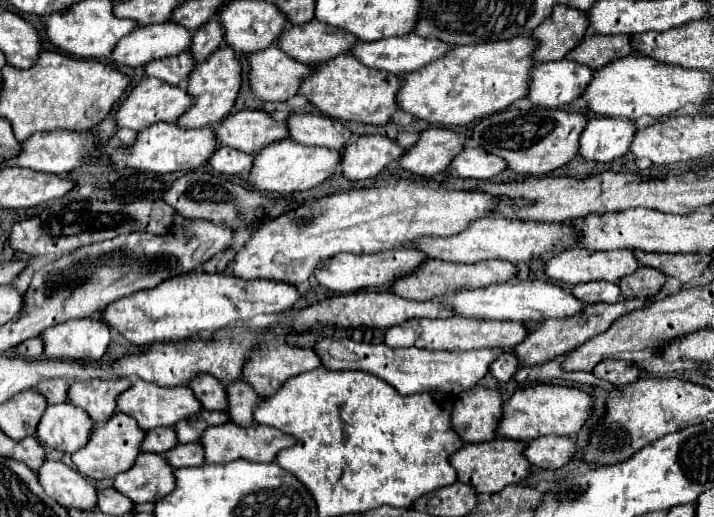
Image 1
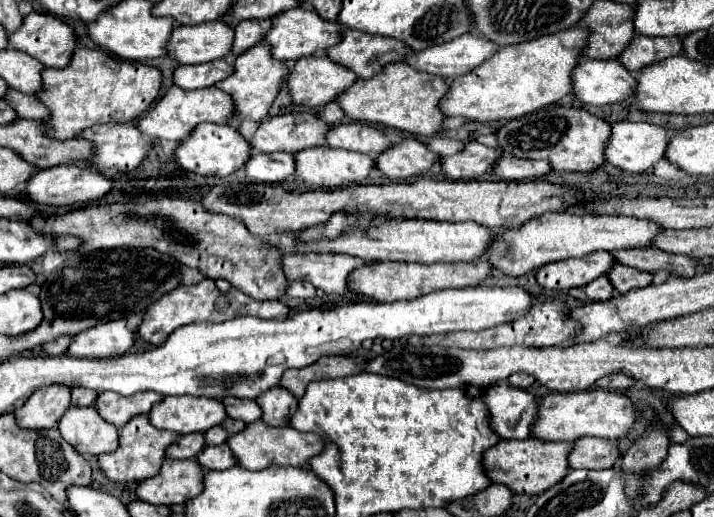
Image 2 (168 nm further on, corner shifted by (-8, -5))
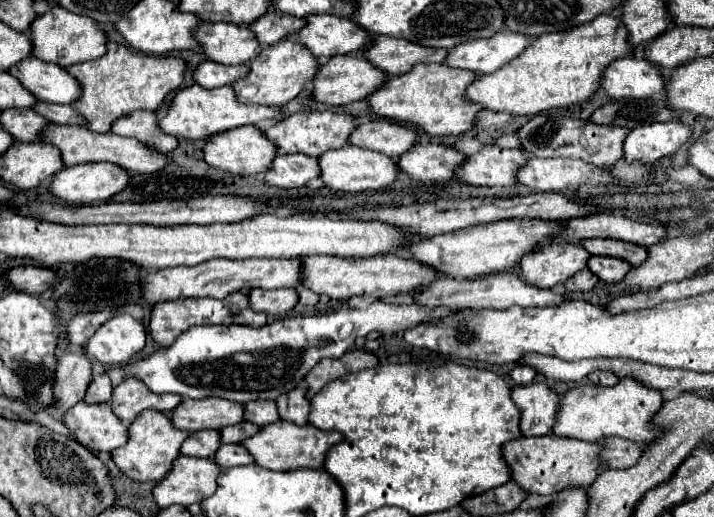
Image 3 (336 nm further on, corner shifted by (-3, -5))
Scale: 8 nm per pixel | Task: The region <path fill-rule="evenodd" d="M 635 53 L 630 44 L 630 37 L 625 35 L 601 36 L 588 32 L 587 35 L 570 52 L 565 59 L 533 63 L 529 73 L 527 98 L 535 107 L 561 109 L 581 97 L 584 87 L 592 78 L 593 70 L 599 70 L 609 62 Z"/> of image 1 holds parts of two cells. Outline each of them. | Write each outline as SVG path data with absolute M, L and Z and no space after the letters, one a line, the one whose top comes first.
M588 32L574 49L566 53L565 59L576 62L576 64L589 66L593 71L633 53L635 51L632 49L628 36L601 36Z
M566 59L533 63L527 98L535 107L561 109L581 97L592 78L589 66Z

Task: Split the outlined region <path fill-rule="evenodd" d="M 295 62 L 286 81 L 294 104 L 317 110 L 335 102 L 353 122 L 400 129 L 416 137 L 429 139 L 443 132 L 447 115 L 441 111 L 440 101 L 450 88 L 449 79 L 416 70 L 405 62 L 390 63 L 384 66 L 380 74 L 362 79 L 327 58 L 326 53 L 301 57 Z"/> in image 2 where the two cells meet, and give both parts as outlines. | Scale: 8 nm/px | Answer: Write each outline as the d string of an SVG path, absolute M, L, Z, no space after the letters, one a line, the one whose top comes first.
M315 54L312 57L301 57L297 59L295 67L291 69L288 76L287 86L294 104L305 106L313 110L322 108L328 103L335 102L338 96L342 95L352 87L353 83L359 81L359 77L353 71L339 65L327 58L327 54Z
M390 63L380 74L370 79L359 78L352 87L338 96L335 103L353 122L395 128L416 137L427 139L441 134L447 115L441 111L440 101L450 88L449 79L441 78L408 66L408 63Z

